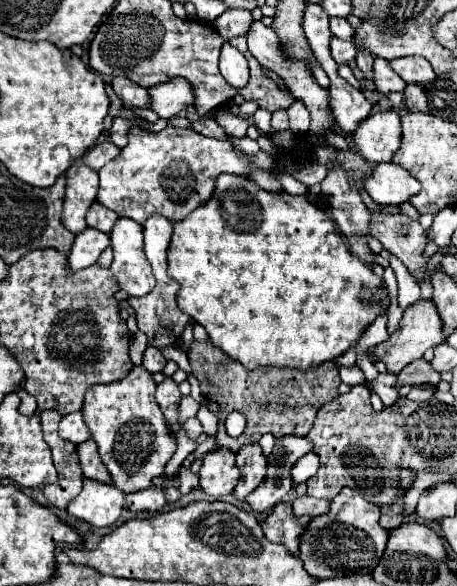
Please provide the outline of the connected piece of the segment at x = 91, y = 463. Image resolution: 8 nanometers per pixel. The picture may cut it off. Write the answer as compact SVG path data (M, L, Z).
M89 439L85 443L79 443L77 445L77 455L79 455L79 463L81 463L81 469L83 469L85 477L95 479L95 481L103 481L103 483L111 483L111 475L105 469L93 439Z

